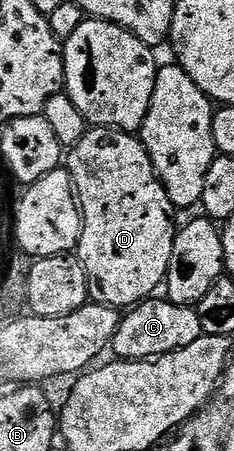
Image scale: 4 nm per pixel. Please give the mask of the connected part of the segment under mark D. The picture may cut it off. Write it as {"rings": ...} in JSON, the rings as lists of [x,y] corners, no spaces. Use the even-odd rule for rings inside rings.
{"rings":[[[92,127],[82,141],[75,143],[67,152],[66,170],[72,175],[76,197],[80,200],[80,216],[84,218],[78,258],[86,269],[89,300],[117,309],[131,309],[153,298],[168,278],[178,223],[172,220],[172,202],[170,197],[166,197],[166,189],[157,177],[143,143],[127,131],[118,131],[114,127]]]}

